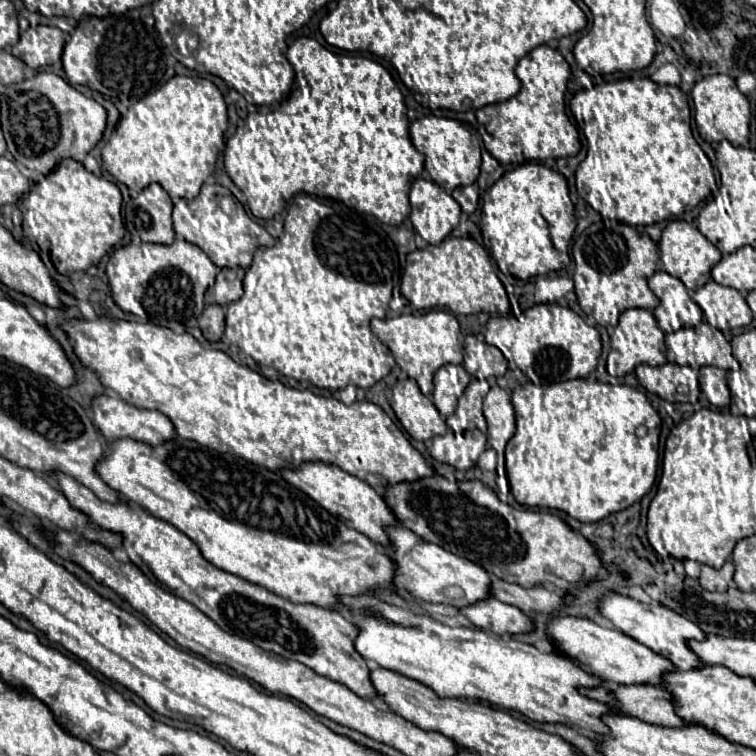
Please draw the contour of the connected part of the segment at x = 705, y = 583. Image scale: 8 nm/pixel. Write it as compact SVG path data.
M727 560L719 570L711 566L701 566L699 582L709 592L725 592L733 580L733 572L735 572L735 564L731 560Z

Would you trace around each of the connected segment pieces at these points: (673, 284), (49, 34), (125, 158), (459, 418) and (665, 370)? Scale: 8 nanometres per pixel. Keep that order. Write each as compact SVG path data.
M655 272L649 278L649 288L659 298L659 308L653 310L657 324L663 332L675 332L679 328L693 328L703 322L703 312L689 296L679 278L667 272Z
M55 26L29 28L27 32L21 32L19 42L13 46L13 56L21 58L33 70L51 66L61 58L65 38L65 32Z
M173 76L157 92L147 94L135 106L131 106L127 116L119 120L115 132L111 134L109 142L101 152L103 168L117 182L125 184L129 190L139 193L149 184L157 182L165 188L173 203L181 198L193 200L197 198L207 176L211 176L215 170L215 162L225 148L223 146L225 146L224 136L227 126L229 126L227 104L223 100L223 94L213 82L205 78L193 78L193 76Z
M471 376L471 381L466 392L458 400L457 409L446 419L448 427L453 432L465 432L478 429L483 433L487 432L487 422L483 415L483 400L490 390L485 380L479 380Z
M641 364L635 368L635 374L645 390L657 394L667 402L697 404L699 380L689 366L681 368L679 364L663 364L663 366Z

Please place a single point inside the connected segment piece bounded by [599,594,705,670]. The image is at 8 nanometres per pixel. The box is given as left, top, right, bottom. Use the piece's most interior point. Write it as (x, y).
(664, 631)

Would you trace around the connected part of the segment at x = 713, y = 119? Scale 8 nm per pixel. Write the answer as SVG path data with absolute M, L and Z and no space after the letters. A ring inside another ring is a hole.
M713 74L705 76L697 82L691 91L691 98L695 109L695 124L699 136L713 144L721 140L729 140L733 146L745 146L749 140L749 122L751 122L751 108L747 98L737 90L737 84L731 76Z

